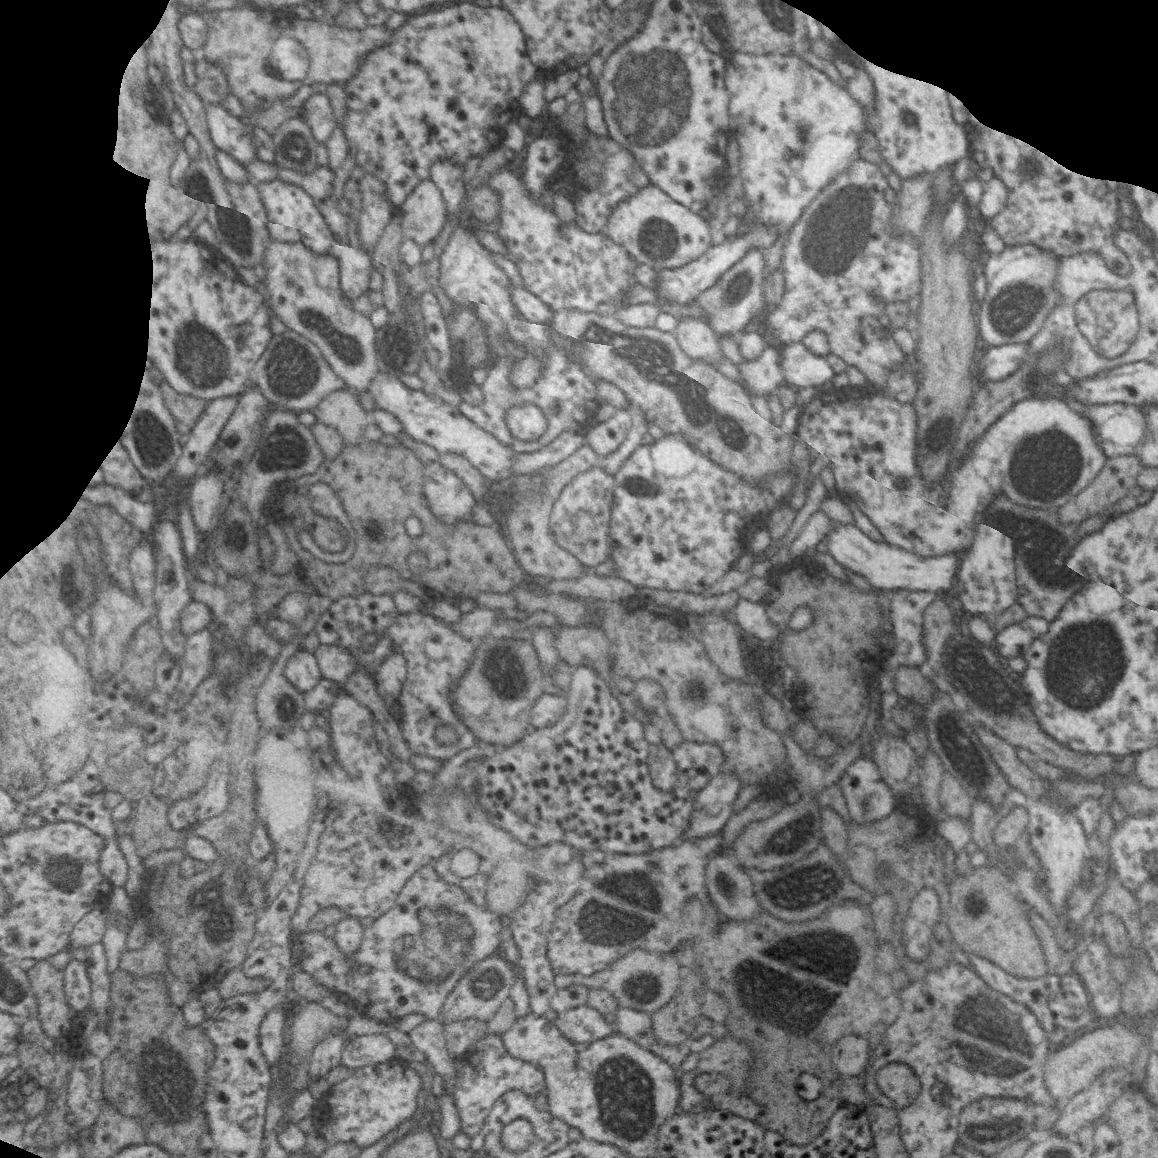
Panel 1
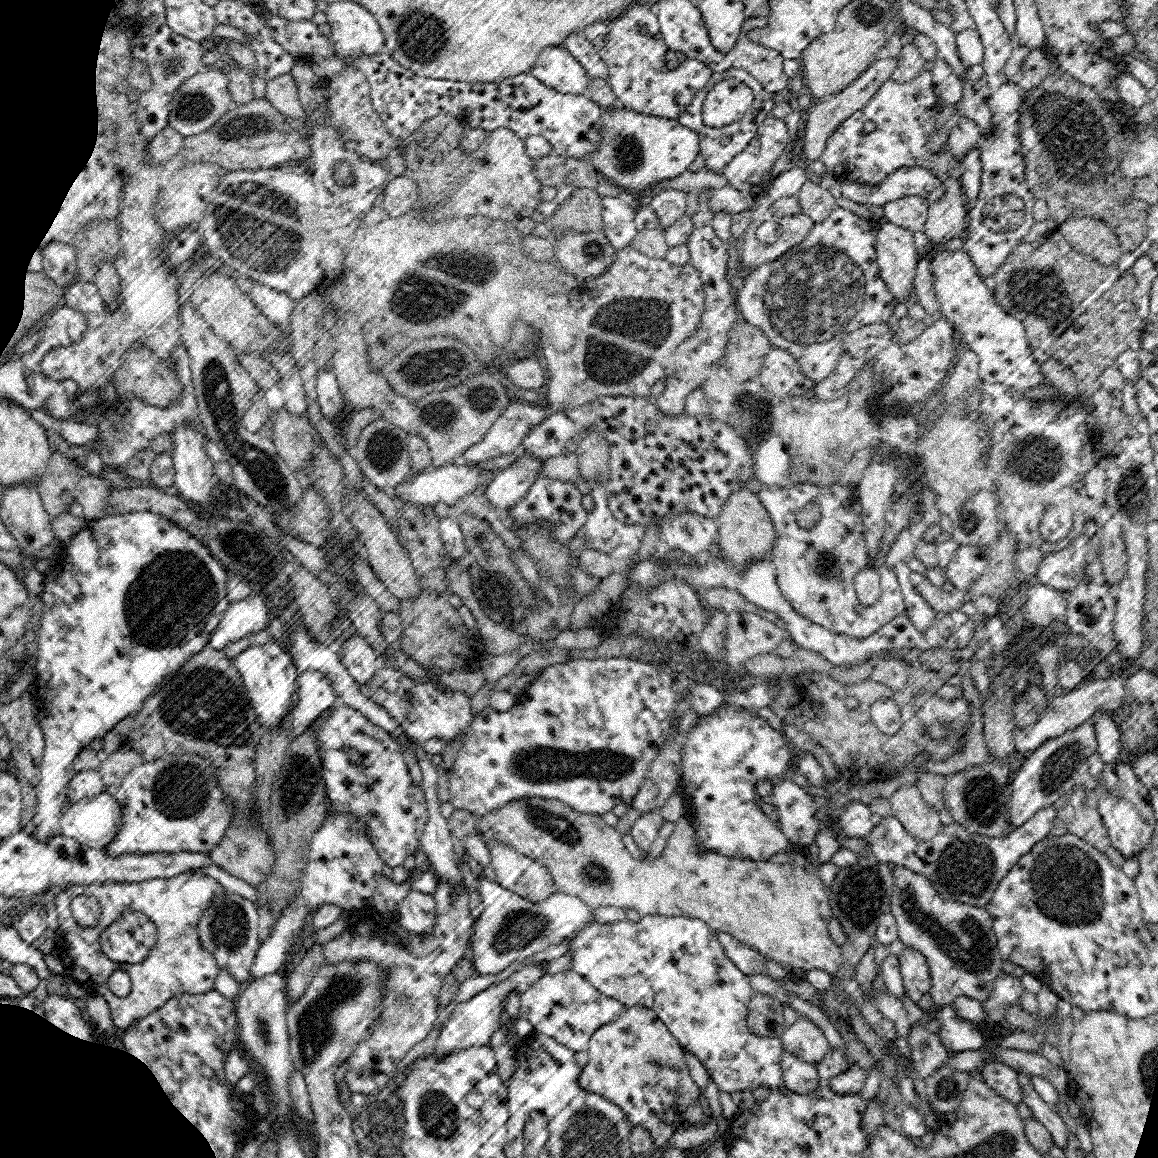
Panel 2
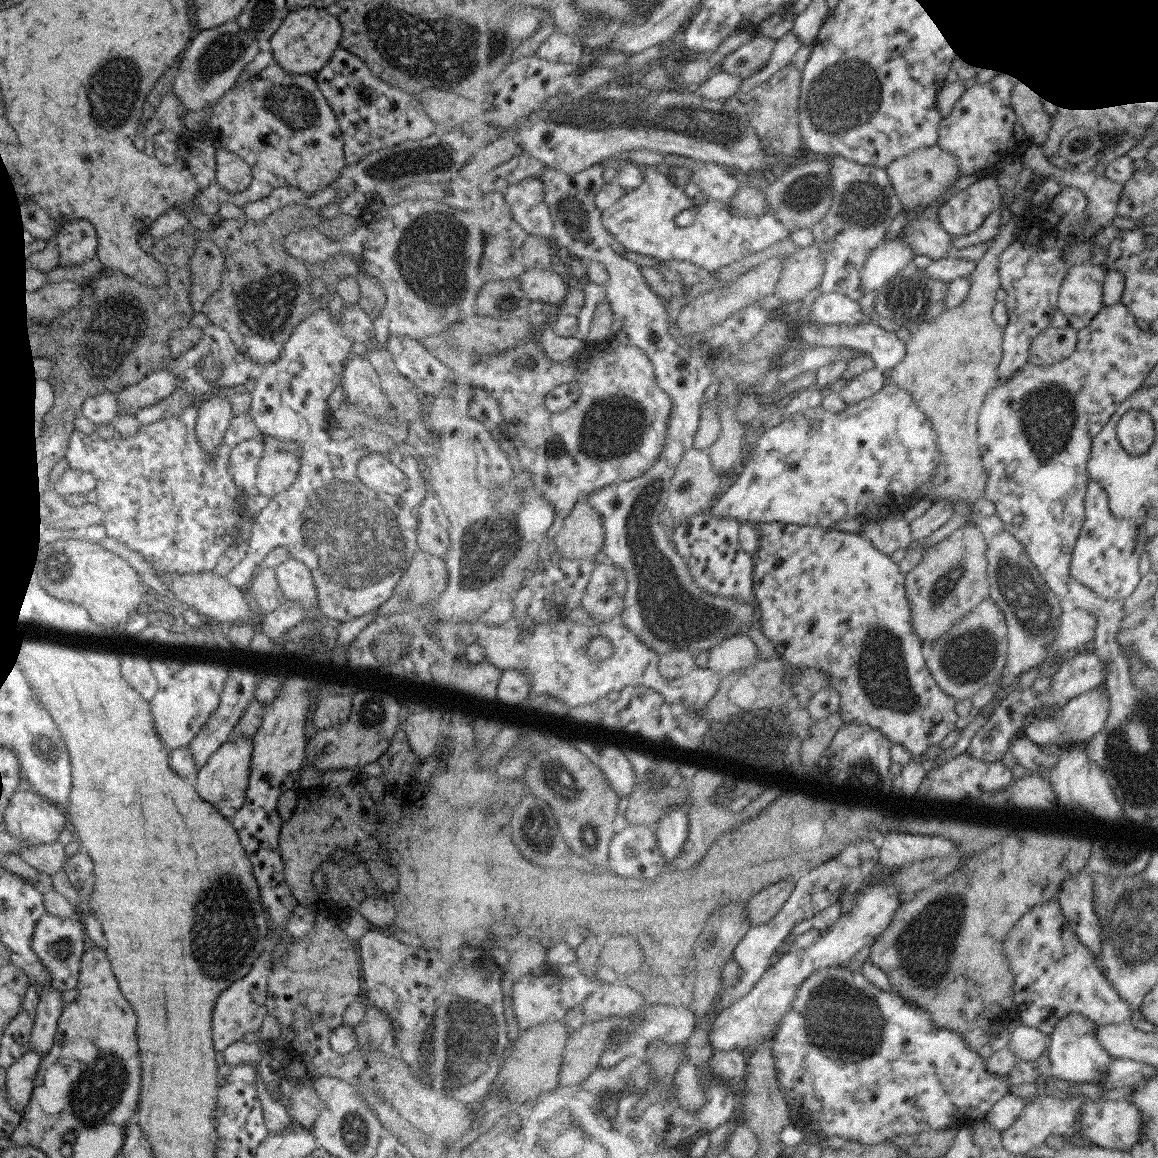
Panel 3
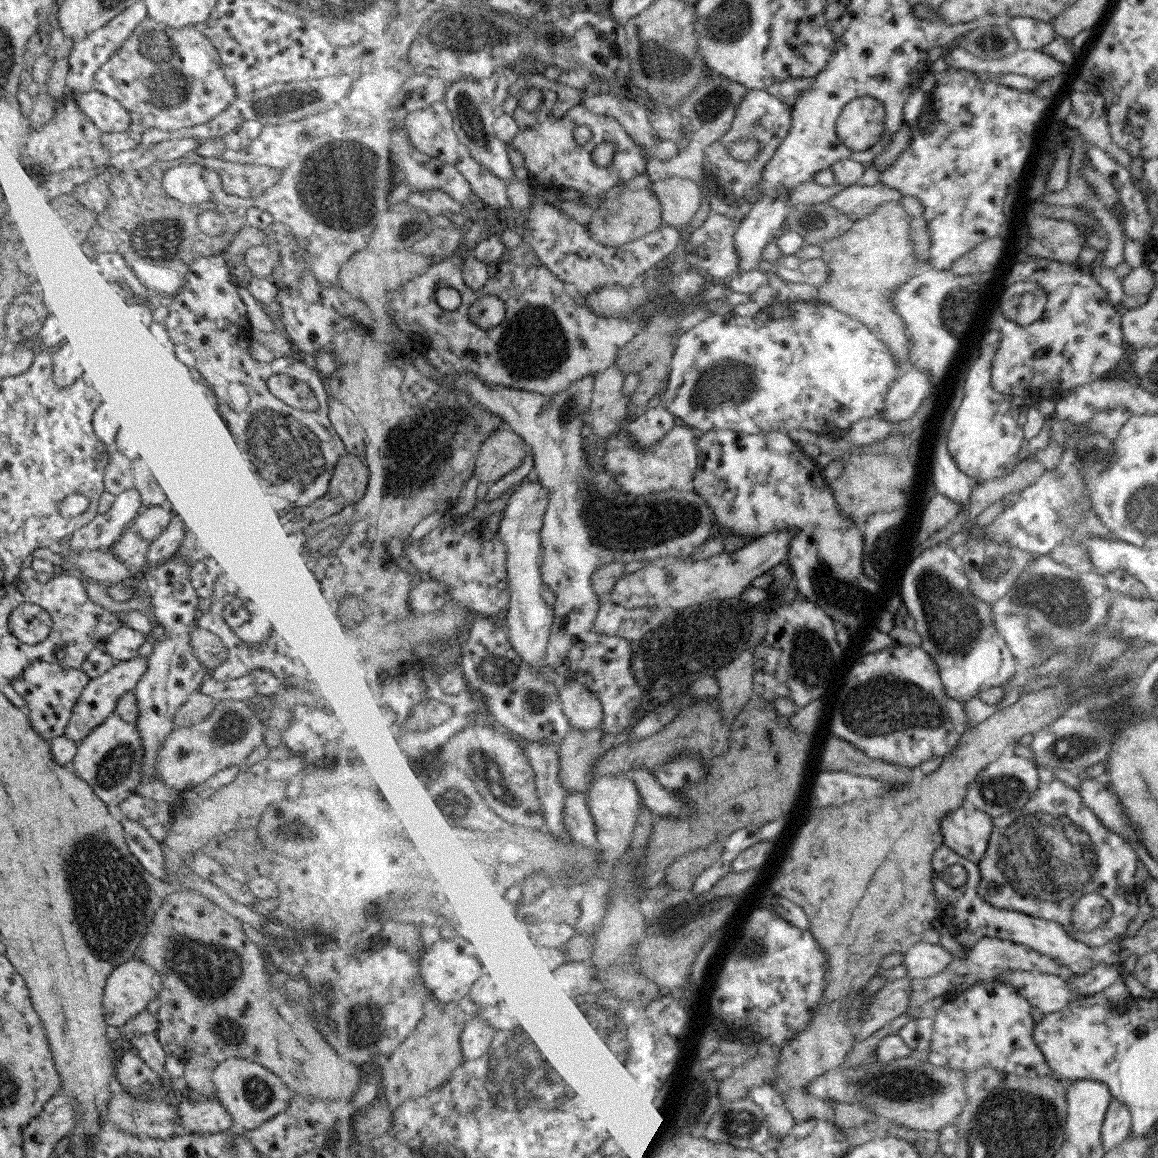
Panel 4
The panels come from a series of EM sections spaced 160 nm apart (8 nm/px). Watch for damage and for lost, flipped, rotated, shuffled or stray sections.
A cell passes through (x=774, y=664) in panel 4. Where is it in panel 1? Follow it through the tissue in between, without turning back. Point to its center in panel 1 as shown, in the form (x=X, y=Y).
(x=885, y=565)

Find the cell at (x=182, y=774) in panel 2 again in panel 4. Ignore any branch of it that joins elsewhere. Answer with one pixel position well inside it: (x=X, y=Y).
(x=966, y=915)

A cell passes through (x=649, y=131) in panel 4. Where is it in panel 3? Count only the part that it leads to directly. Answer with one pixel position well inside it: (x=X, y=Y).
(x=710, y=182)

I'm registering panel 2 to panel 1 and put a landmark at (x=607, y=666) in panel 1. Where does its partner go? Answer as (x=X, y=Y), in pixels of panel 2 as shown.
(x=648, y=581)

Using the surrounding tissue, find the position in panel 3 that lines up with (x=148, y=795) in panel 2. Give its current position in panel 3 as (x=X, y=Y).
(x=1030, y=980)

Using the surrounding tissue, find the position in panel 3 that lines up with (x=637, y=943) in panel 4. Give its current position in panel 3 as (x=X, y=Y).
(x=685, y=994)

